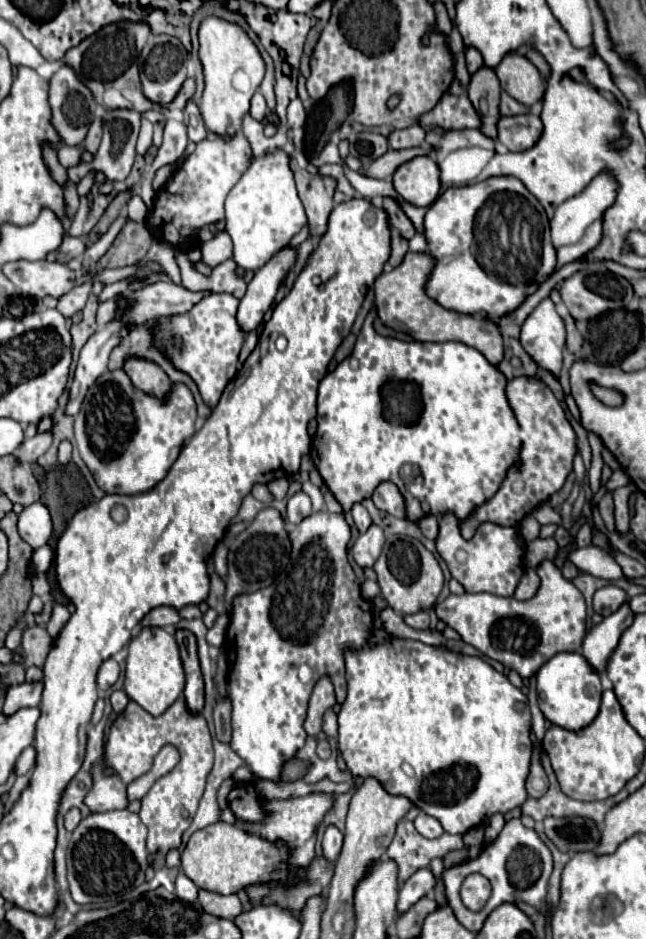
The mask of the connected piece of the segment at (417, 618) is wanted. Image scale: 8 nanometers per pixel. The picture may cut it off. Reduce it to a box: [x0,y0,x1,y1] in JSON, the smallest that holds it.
[403,612,429,628]

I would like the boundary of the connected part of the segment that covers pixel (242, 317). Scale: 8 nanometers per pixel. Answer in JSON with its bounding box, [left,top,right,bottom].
[237,246,295,332]

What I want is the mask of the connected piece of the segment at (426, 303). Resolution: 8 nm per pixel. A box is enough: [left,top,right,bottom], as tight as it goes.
[375,252,503,366]

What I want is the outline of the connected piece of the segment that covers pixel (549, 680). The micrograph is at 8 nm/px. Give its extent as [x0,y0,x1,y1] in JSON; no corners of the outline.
[537,652,601,730]

